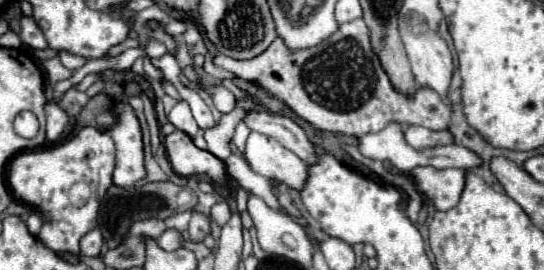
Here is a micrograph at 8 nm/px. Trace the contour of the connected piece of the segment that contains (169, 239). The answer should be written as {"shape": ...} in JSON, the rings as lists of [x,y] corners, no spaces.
{"shape":[[[167,229],[159,239],[157,239],[157,245],[165,251],[175,251],[181,247],[181,235],[173,229]]]}

